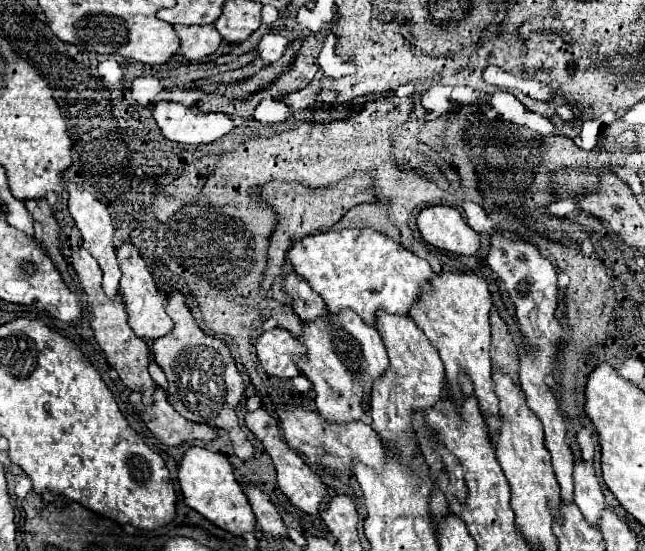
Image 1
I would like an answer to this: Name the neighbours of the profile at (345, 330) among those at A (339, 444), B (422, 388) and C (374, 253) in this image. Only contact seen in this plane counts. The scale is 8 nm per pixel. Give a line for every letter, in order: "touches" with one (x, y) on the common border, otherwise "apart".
A: touches (336, 421)
B: touches (387, 364)
C: touches (355, 313)

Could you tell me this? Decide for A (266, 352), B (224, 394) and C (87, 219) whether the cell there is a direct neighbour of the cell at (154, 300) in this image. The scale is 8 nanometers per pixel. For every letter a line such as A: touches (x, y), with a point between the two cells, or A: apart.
A: apart
B: touches (170, 318)
C: touches (119, 269)

